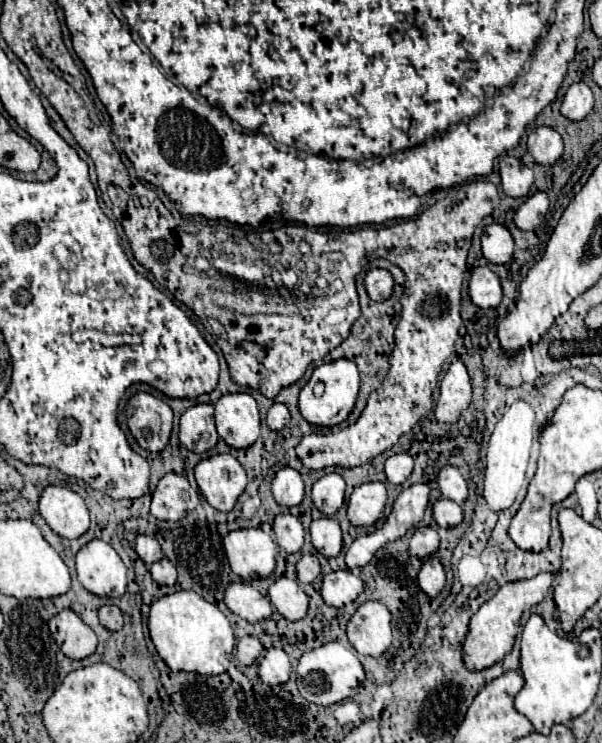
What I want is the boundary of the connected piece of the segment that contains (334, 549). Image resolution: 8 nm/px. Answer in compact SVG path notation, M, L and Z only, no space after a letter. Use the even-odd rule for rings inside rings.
M333 518L313 520L309 532L311 532L311 542L313 542L315 550L319 554L323 554L325 558L335 558L341 552L341 548L343 548L341 528Z

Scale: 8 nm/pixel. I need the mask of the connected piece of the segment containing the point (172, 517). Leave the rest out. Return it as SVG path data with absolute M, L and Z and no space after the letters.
M165 474L151 500L151 514L157 520L175 522L185 518L199 504L199 492L189 486L189 480L179 474Z

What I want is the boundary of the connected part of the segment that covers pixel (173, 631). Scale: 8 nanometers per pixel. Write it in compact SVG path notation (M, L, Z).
M179 590L153 602L149 612L149 634L157 654L171 670L217 676L227 672L231 664L231 654L235 648L233 628L215 604L209 604L195 592Z

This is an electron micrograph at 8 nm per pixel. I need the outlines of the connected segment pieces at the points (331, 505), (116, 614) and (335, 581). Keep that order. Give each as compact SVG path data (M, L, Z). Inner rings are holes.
M325 474L313 484L311 498L321 514L333 516L343 506L343 494L345 494L343 478L339 474Z
M105 604L103 608L99 608L99 622L111 630L111 632L117 632L123 628L123 614L117 606L113 604Z
M337 570L323 578L321 596L329 606L341 608L359 598L361 592L363 592L363 580L355 576L351 570Z

